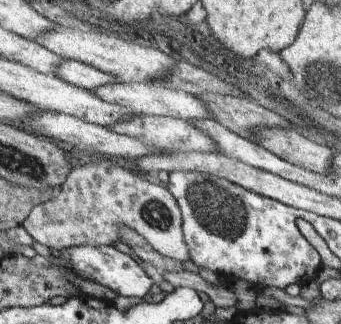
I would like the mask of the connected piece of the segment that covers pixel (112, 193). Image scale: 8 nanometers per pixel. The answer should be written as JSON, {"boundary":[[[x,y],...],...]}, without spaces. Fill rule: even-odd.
{"boundary":[[[95,156],[92,165],[78,165],[72,169],[72,174],[61,188],[56,197],[35,206],[21,224],[36,242],[58,251],[80,245],[111,245],[113,242],[121,241],[118,231],[120,225],[126,225],[128,229],[144,237],[158,253],[178,262],[188,261],[190,249],[184,238],[182,211],[167,187],[150,183],[142,175],[112,162],[109,157]]]}

